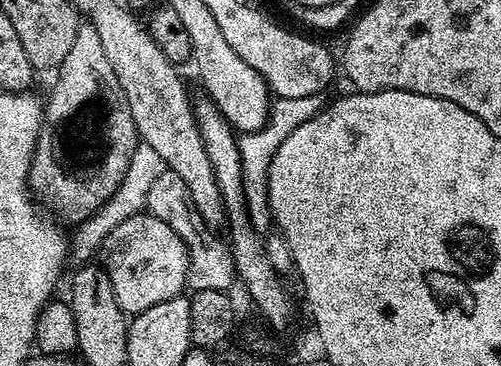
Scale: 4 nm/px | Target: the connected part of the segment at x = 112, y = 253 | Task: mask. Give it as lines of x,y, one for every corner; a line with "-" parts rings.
150,214
125,218
117,230
105,238
101,249
102,267
107,269
113,294
124,314
138,314
180,295
187,288
187,247
161,222

